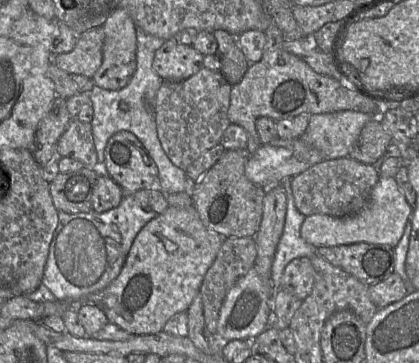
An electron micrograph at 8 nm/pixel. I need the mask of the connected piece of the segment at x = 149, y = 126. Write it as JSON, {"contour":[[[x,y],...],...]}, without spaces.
{"contour":[[[136,28],[136,40],[136,70],[129,83],[120,90],[106,90],[94,85],[89,92],[91,105],[93,106],[93,119],[90,124],[97,153],[97,164],[93,169],[99,176],[108,175],[104,165],[106,144],[115,133],[129,131],[143,144],[158,168],[158,180],[155,187],[166,194],[190,191],[192,182],[187,178],[184,170],[176,167],[170,161],[157,135],[155,97],[163,83],[163,79],[154,71],[152,65],[156,50],[165,40],[150,35],[139,28]]]}

